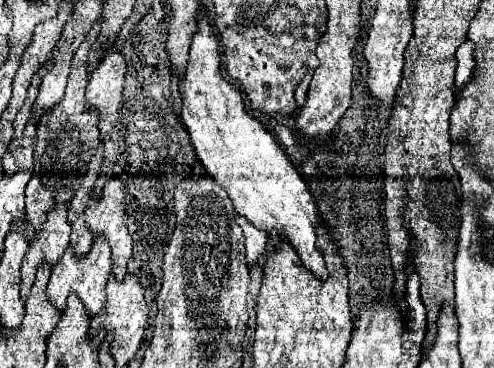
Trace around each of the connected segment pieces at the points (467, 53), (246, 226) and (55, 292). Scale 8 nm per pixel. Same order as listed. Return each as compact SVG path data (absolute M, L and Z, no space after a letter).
M465 41L457 49L457 75L455 75L455 93L461 95L463 87L471 81L473 71L475 71L475 43Z
M237 215L235 219L237 219L237 223L239 223L239 227L243 229L243 235L245 235L245 239L247 239L247 265L251 267L253 263L257 263L259 255L265 251L267 233L261 231L261 229L257 229L255 225L251 225L251 223L249 223L245 217L241 217L241 215Z
M103 237L95 239L95 243L91 247L91 253L87 253L87 257L75 257L75 249L71 249L71 245L69 245L65 249L63 257L59 259L59 265L53 265L49 285L47 285L47 295L49 295L51 303L59 311L63 311L67 295L71 291L75 291L79 295L79 299L83 301L87 313L93 317L105 305L105 283L107 283L109 273L111 273L111 249L109 249L107 241L103 241Z

